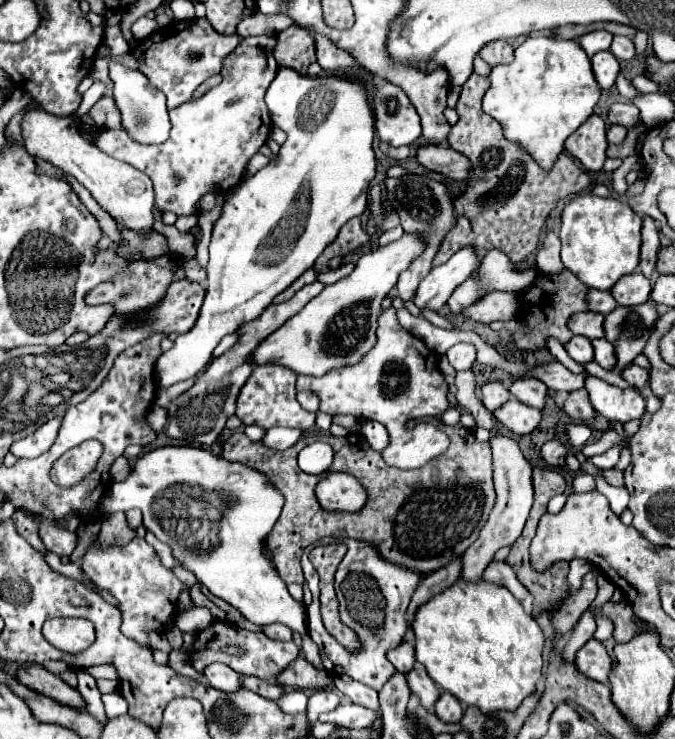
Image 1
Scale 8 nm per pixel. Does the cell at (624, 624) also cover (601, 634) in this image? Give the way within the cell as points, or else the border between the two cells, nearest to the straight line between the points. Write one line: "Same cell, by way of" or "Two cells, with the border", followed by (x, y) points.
Two cells, with the border (595, 618), (599, 618), (599, 616), (604, 616), (605, 618), (608, 618), (610, 621), (612, 621), (612, 623), (614, 623), (613, 637)

